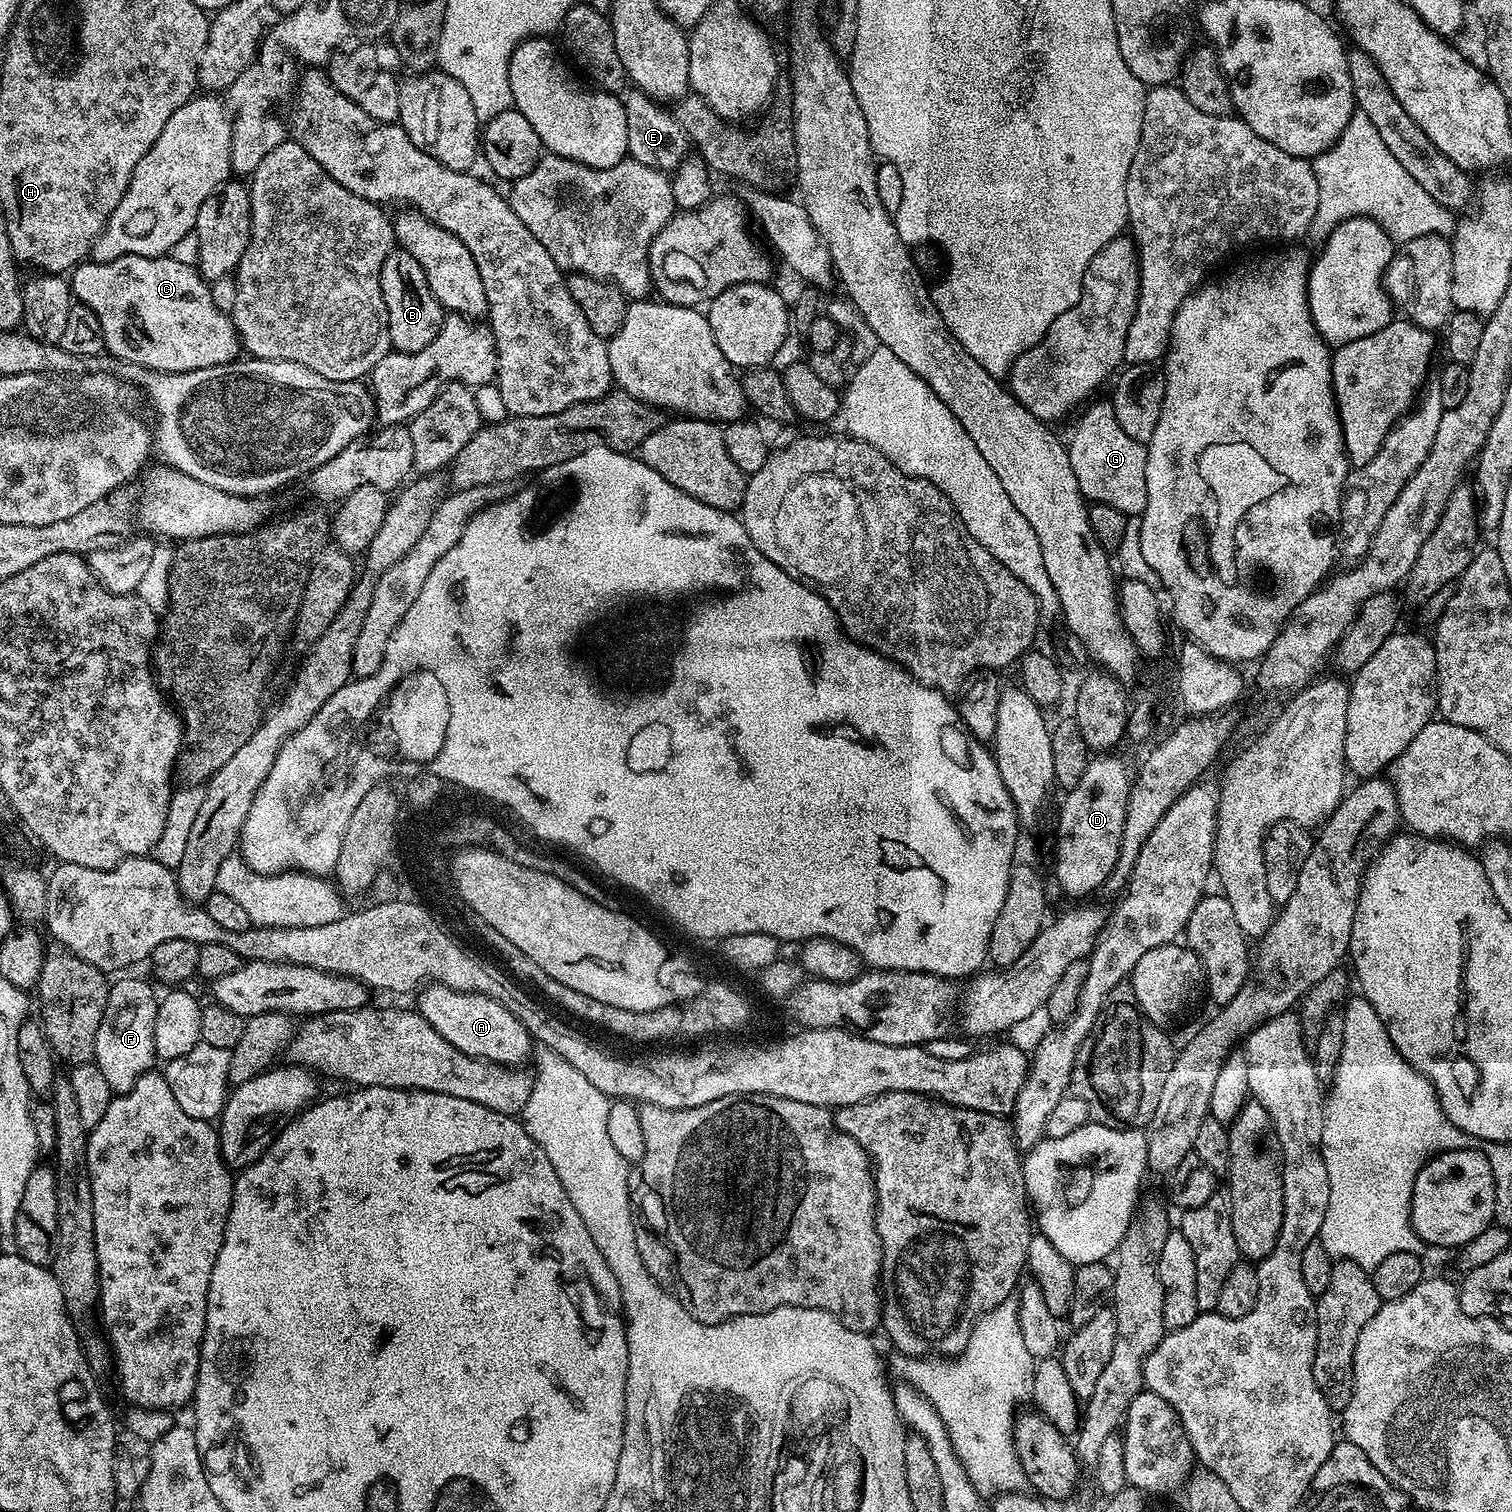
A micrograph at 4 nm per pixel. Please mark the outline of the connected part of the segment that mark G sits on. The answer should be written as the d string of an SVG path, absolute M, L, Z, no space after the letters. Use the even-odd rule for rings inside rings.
M1104 398L1097 404L1091 404L1079 413L1080 421L1072 432L1072 441L1069 439L1066 444L1070 467L1074 469L1074 478L1078 478L1078 490L1085 501L1114 506L1114 510L1122 510L1127 517L1140 516L1148 504L1148 449L1145 445L1134 442L1134 438L1130 438L1130 434L1118 426L1118 417L1114 415L1111 399Z

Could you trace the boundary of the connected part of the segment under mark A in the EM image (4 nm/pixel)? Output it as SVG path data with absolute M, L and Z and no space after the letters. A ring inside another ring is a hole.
M429 983L419 993L418 1011L450 1046L462 1050L462 1054L473 1056L475 1060L488 1060L492 1064L505 1066L523 1065L528 1051L534 1048L526 1026L506 1010L506 1006L488 996L477 996L475 992L459 992L445 984ZM424 992L424 993L423 993ZM421 995L421 996L420 996Z

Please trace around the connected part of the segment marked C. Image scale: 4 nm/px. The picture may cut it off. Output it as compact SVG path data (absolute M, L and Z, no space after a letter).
M170 254L166 256L123 256L122 258L114 258L111 262L81 262L72 269L70 283L73 297L79 303L90 306L90 310L94 310L94 314L98 314L98 322L102 322L102 334L104 335L107 355L117 356L117 361L125 364L137 364L139 368L146 368L149 372L189 372L210 366L231 364L241 355L240 335L236 333L231 315L218 310L218 306L214 306L209 281L205 280L193 265L178 262Z

